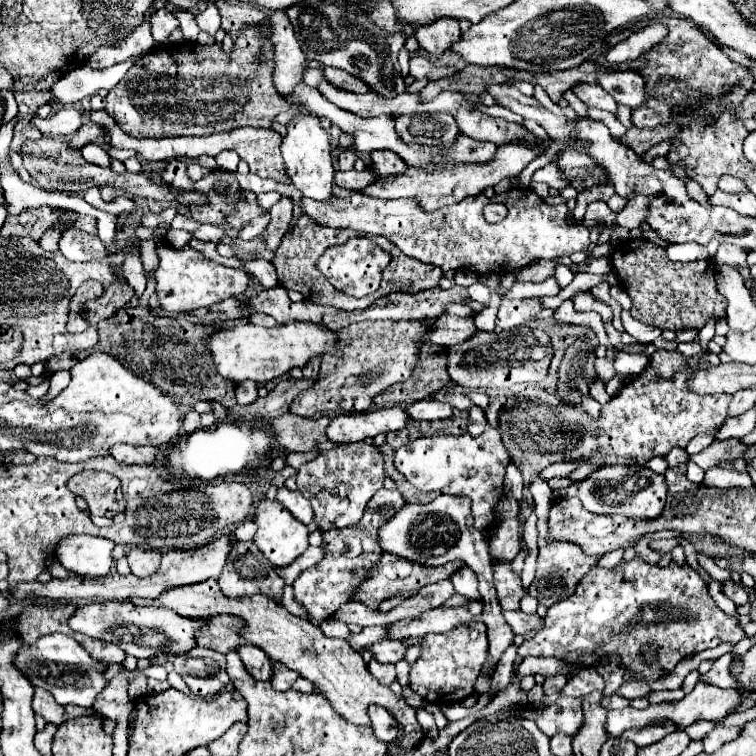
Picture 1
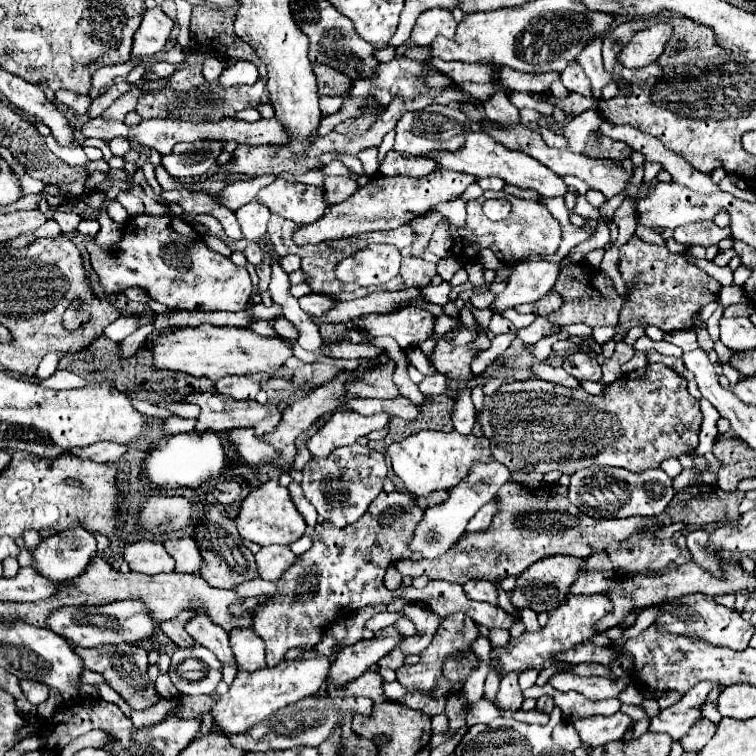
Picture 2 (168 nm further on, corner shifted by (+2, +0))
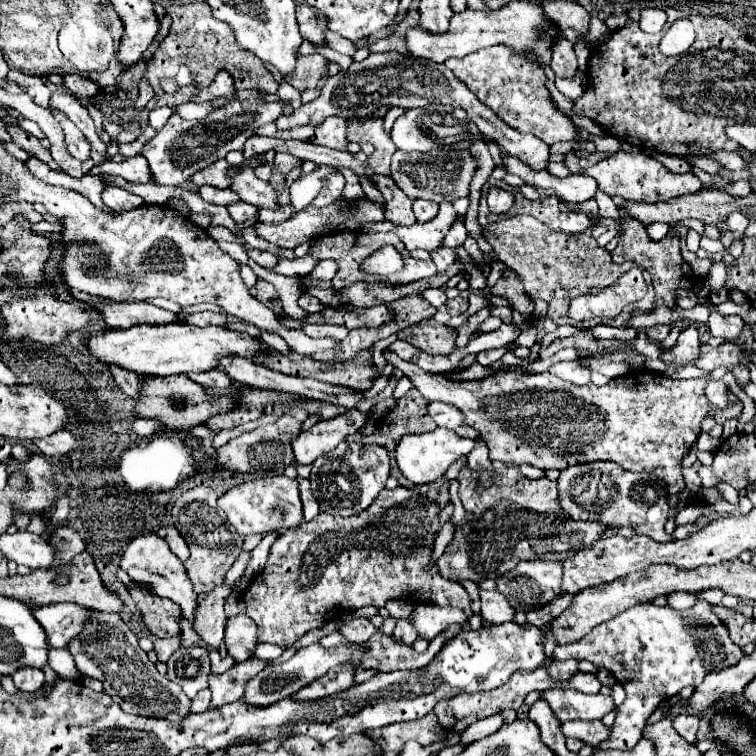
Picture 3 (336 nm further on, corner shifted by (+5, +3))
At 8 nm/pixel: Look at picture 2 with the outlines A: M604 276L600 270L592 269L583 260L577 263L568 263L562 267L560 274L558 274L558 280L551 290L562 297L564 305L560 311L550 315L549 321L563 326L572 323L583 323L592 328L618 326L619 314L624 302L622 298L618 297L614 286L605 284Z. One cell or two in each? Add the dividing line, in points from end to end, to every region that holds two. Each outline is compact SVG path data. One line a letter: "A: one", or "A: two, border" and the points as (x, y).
A: one

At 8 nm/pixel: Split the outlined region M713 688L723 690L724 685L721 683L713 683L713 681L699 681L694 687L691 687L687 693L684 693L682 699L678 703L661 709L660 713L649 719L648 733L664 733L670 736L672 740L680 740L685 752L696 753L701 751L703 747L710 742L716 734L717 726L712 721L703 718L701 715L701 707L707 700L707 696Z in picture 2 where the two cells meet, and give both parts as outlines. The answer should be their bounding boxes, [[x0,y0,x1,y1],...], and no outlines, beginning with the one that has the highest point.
[[648,681,724,740],[679,718,717,753]]

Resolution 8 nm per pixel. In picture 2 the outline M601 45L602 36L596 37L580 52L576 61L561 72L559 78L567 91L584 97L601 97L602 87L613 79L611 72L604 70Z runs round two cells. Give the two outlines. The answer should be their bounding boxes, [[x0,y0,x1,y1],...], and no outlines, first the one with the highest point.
[[576,36,613,98],[559,61,593,97]]

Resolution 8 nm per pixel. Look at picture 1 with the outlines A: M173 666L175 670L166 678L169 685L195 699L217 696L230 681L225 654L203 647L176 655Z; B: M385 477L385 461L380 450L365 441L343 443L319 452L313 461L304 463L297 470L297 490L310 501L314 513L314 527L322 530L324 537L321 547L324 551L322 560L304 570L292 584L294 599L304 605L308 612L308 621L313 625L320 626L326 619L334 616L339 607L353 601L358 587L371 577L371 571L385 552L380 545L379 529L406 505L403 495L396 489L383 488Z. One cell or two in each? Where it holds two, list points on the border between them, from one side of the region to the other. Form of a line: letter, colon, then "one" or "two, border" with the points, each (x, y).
A: two, border (175, 670), (181, 680), (199, 696)
B: two, border (382, 488), (369, 499), (363, 510), (363, 515), (356, 524), (322, 530)

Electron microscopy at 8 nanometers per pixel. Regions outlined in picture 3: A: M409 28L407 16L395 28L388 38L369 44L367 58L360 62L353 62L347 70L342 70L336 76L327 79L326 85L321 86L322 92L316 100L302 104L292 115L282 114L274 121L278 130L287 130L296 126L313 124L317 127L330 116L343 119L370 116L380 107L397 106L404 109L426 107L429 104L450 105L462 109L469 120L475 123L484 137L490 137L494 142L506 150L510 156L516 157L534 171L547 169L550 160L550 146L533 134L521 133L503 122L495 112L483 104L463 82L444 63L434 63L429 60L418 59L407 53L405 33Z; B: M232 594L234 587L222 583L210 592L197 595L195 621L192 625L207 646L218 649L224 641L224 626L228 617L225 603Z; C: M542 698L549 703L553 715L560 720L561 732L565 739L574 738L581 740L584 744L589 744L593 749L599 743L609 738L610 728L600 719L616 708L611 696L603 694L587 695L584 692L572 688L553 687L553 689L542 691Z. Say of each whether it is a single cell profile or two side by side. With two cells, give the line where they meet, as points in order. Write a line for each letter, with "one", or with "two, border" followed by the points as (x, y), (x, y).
A: two, border (371, 53), (393, 49), (406, 53)
B: one
C: two, border (599, 720), (576, 718), (560, 723)

